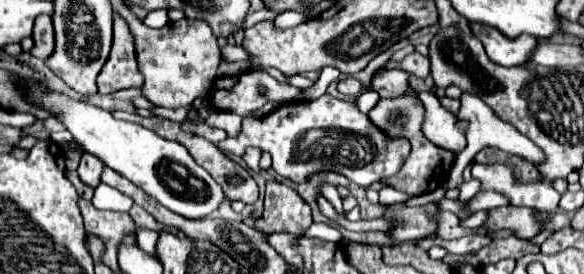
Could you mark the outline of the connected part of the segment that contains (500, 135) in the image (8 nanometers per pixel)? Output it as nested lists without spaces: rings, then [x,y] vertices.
[[[462,94],[460,102],[462,102],[462,106],[460,106],[460,112],[458,112],[458,120],[466,122],[466,140],[468,140],[468,146],[466,146],[464,152],[460,152],[460,154],[454,158],[454,164],[452,164],[450,174],[448,174],[448,180],[442,184],[444,190],[458,188],[458,186],[464,182],[464,180],[462,180],[462,172],[464,172],[464,168],[466,168],[468,162],[476,156],[476,152],[480,152],[482,148],[490,148],[490,146],[492,146],[492,148],[498,148],[498,150],[502,150],[502,152],[506,152],[506,154],[520,156],[520,158],[528,160],[528,162],[534,164],[534,166],[540,166],[540,164],[546,160],[542,148],[538,148],[532,140],[526,140],[526,136],[520,134],[510,122],[498,118],[498,116],[494,114],[494,110],[492,110],[490,106],[486,106],[478,96]]]

